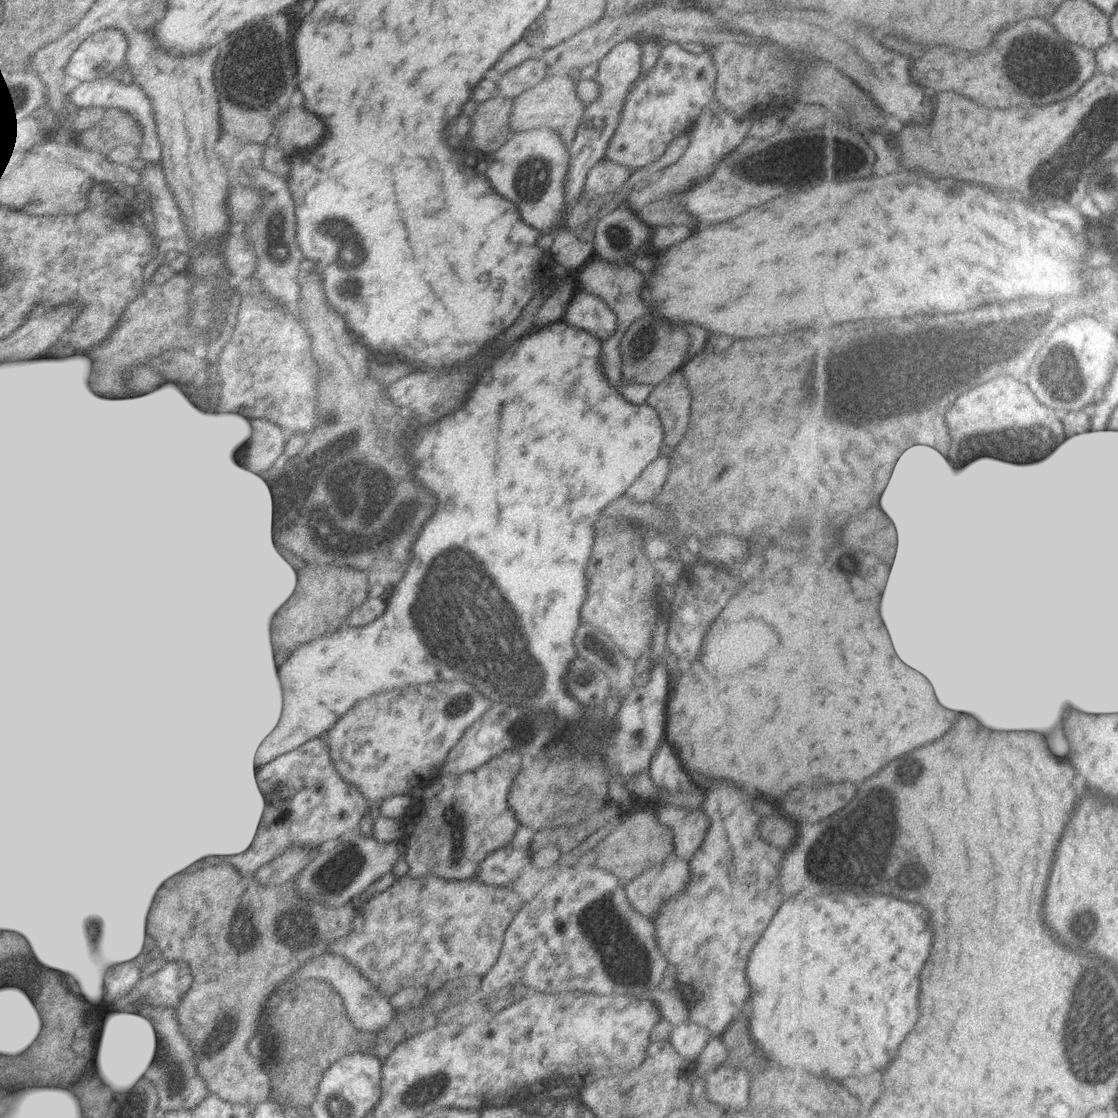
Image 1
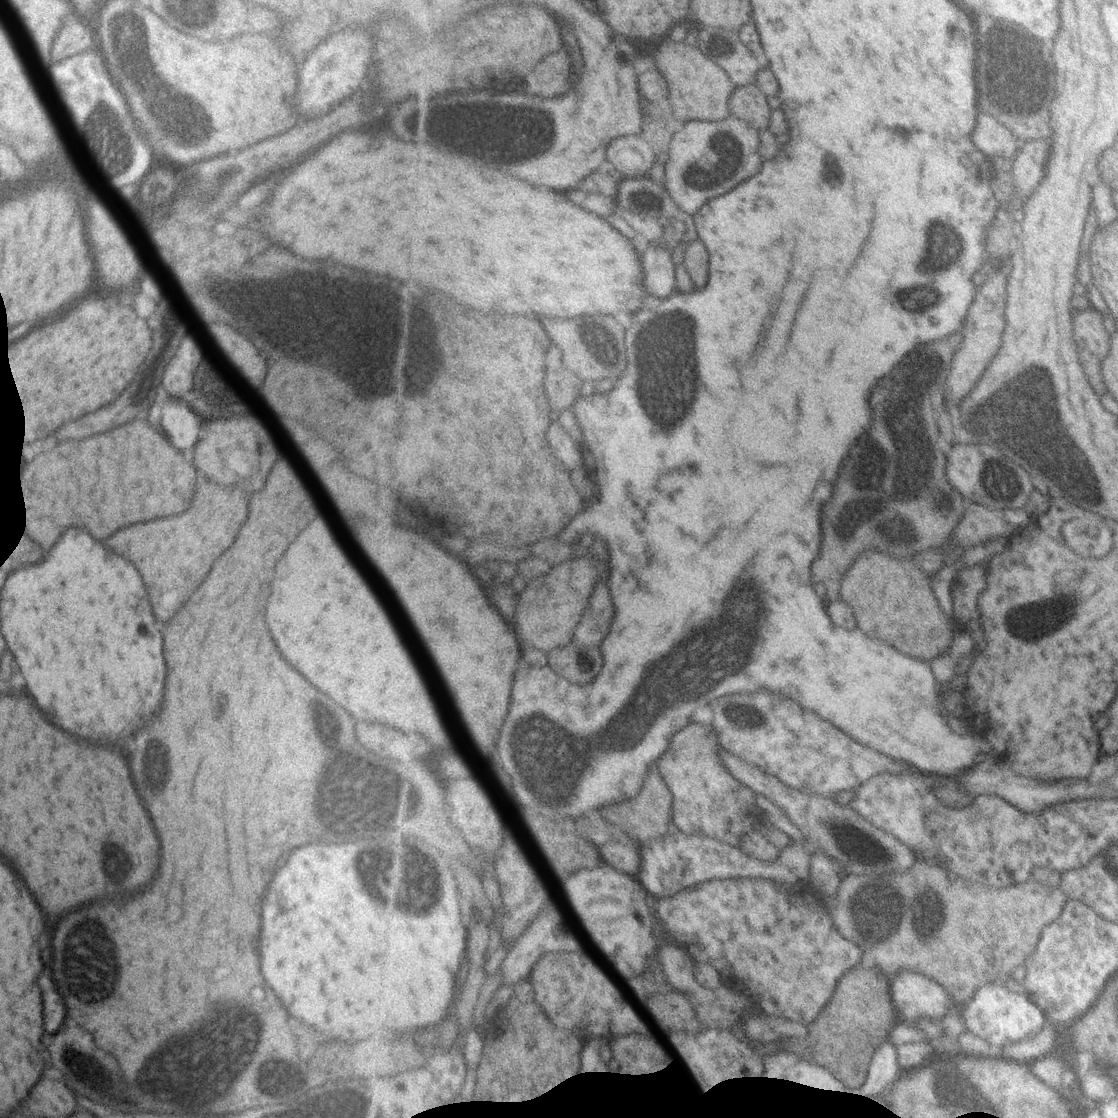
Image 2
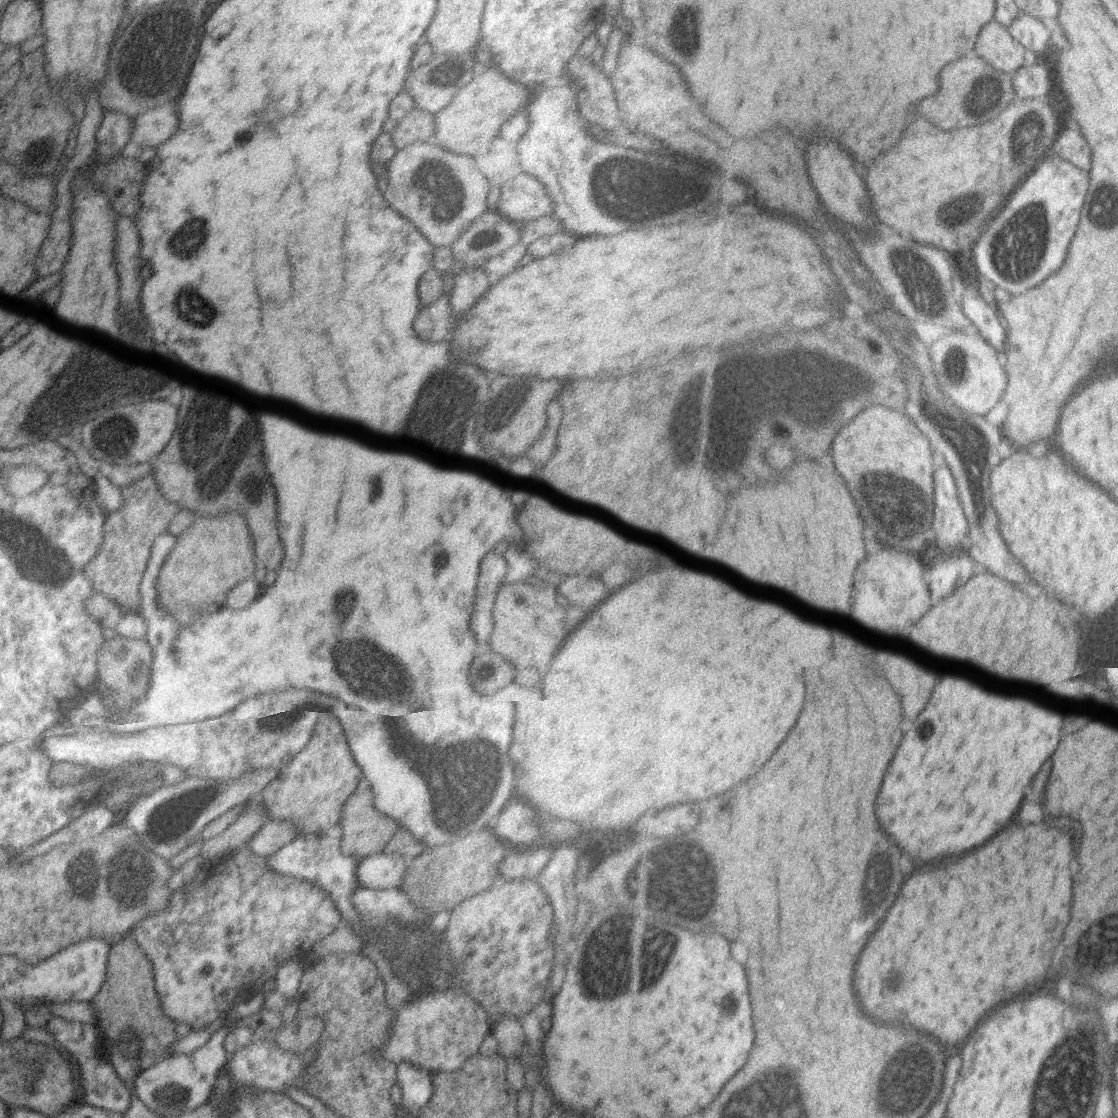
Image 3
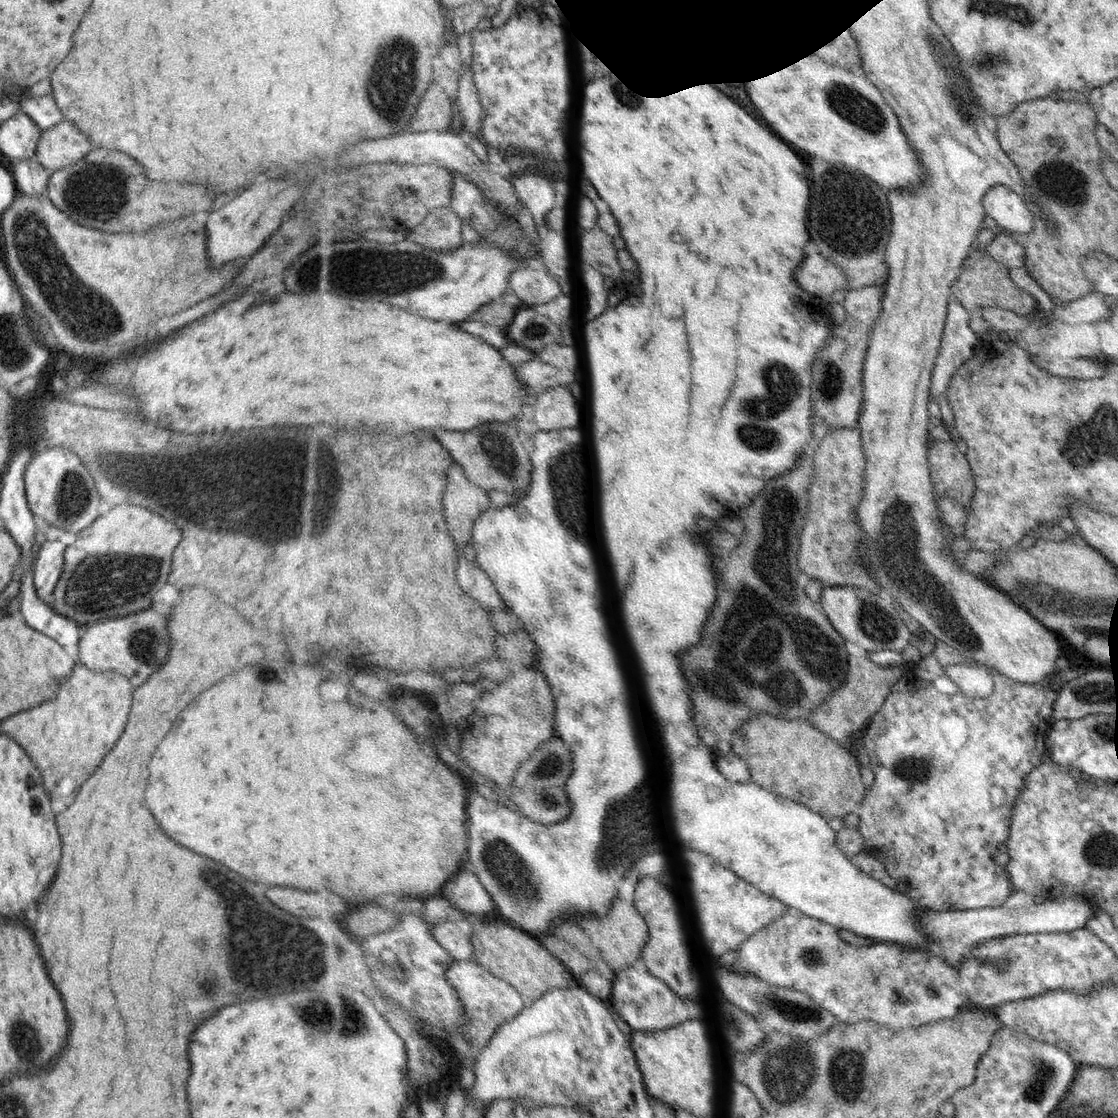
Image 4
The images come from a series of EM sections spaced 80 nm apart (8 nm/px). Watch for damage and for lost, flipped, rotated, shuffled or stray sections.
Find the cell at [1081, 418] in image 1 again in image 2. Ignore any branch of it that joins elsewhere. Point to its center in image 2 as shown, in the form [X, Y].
[177, 379]

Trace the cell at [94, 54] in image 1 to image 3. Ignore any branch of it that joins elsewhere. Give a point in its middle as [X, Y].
[22, 19]

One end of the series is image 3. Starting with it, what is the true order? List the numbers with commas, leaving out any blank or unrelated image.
3, 2, 4, 1

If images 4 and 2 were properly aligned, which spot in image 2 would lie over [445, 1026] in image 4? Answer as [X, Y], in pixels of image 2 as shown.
[499, 882]

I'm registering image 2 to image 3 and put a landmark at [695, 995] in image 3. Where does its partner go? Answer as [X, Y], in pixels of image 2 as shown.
[325, 911]

